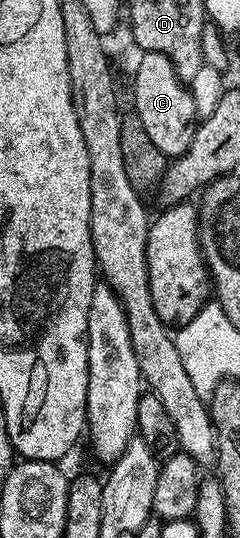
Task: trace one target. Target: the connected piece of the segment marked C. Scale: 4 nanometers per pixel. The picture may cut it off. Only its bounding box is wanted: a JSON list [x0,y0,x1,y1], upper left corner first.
[133,50,197,160]

